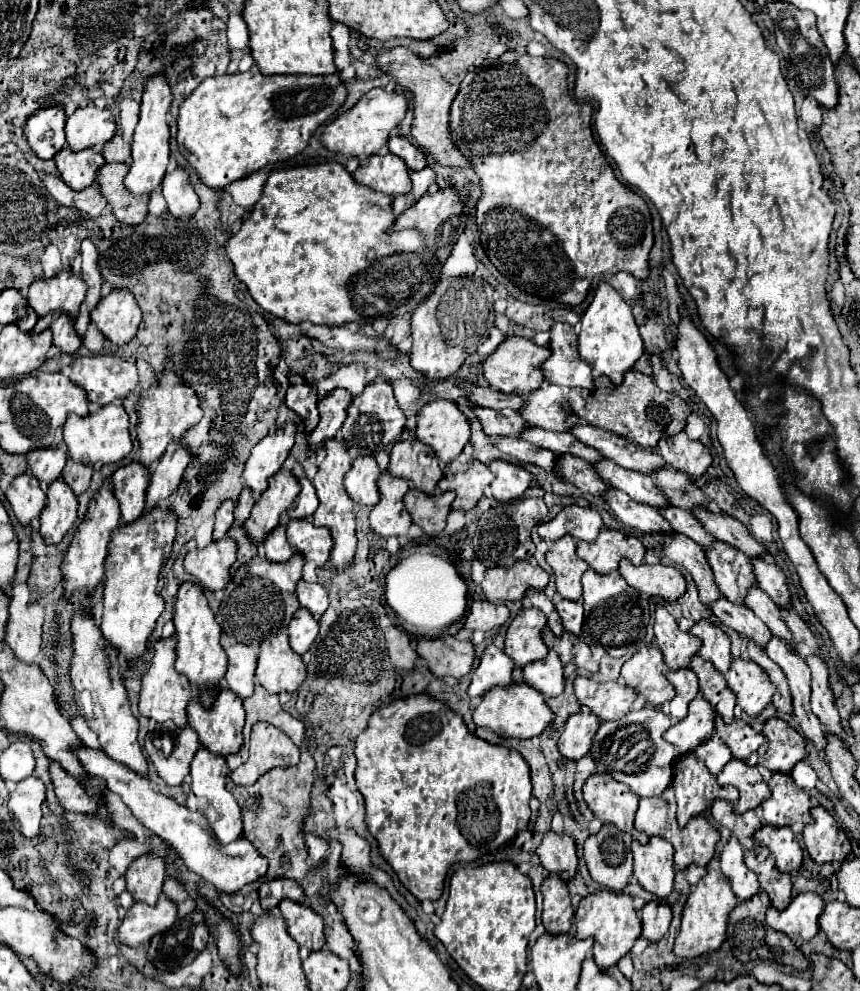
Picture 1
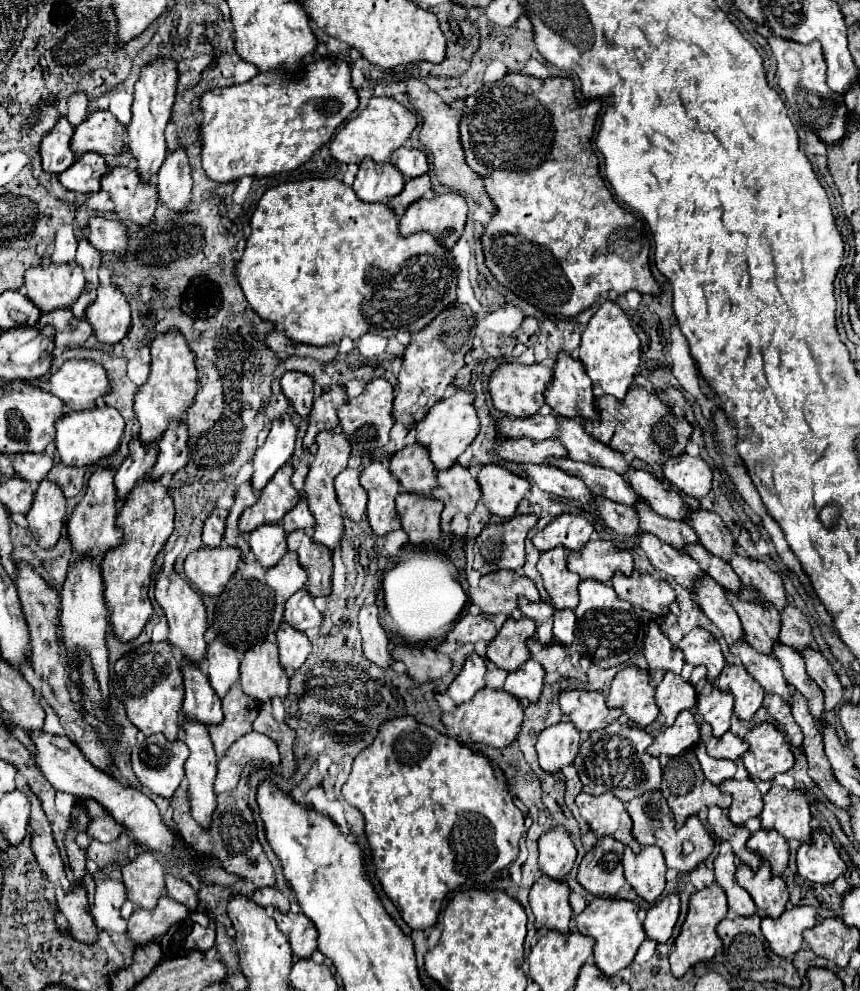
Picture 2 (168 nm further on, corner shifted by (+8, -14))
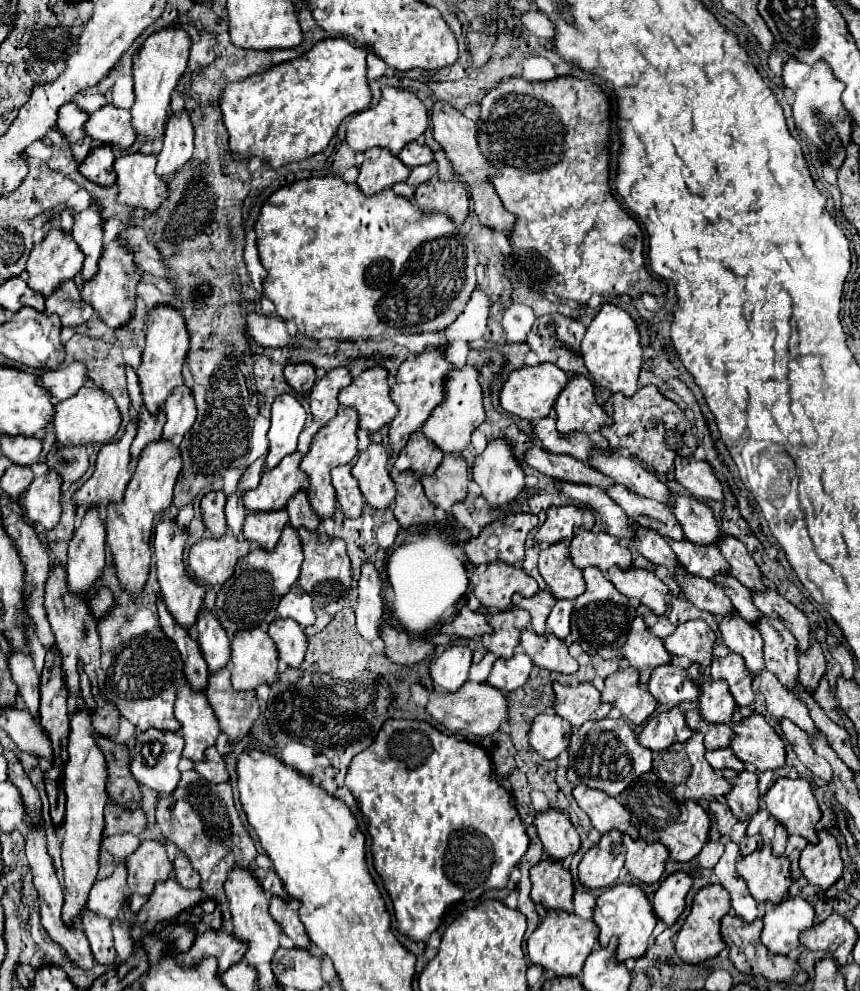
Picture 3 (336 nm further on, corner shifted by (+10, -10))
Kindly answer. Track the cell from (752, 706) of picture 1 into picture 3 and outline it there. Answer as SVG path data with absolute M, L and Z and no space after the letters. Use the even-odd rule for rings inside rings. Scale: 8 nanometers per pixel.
M726 654L724 658L714 656L710 664L710 674L714 680L726 680L730 686L730 692L738 706L750 706L754 702L754 690L752 690L752 674L748 672L744 658L740 654Z

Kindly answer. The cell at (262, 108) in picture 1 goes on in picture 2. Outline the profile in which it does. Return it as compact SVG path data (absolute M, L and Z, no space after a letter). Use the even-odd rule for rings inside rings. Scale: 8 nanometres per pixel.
M324 58L308 62L304 76L300 80L290 80L286 72L276 70L268 74L256 74L244 84L232 84L226 88L214 88L200 96L200 148L202 148L202 168L206 176L214 182L238 182L244 176L272 176L280 172L290 172L312 158L312 154L326 144L334 130L356 110L358 96L350 84L350 68L346 62Z

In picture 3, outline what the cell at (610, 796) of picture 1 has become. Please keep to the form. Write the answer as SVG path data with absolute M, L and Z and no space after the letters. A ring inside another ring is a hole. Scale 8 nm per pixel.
M578 784L572 794L578 806L590 816L592 826L600 834L606 834L616 828L622 834L630 834L632 838L638 838L638 830L630 824L628 810L616 798L608 796L606 792L592 790L584 784Z

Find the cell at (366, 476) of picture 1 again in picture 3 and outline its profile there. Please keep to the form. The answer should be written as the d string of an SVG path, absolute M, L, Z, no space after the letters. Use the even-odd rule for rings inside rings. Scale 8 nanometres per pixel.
M338 466L332 470L332 486L336 490L336 498L338 504L342 508L342 512L348 518L358 518L362 514L362 506L364 506L364 496L354 480L354 476L350 474L352 466Z

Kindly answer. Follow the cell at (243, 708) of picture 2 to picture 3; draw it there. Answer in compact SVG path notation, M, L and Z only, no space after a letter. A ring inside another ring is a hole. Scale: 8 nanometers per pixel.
M222 668L220 672L212 672L208 676L208 692L206 692L216 718L220 720L220 728L228 734L230 742L238 742L240 738L244 738L248 734L248 730L252 728L252 724L260 718L260 706L256 700L254 692L236 692L230 684L230 670Z

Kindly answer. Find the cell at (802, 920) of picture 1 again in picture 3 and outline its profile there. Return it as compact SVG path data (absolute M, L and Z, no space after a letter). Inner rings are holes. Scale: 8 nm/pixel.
M784 898L780 904L766 904L762 944L774 954L788 954L798 948L798 934L814 924L814 908L804 898Z

